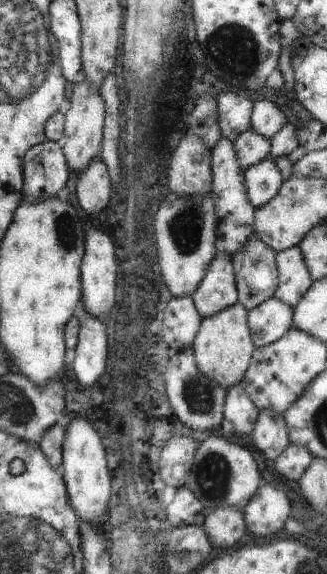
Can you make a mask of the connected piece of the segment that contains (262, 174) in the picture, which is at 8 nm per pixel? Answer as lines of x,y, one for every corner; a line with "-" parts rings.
271,157
244,171
246,192
254,209
271,201
280,190
284,179

